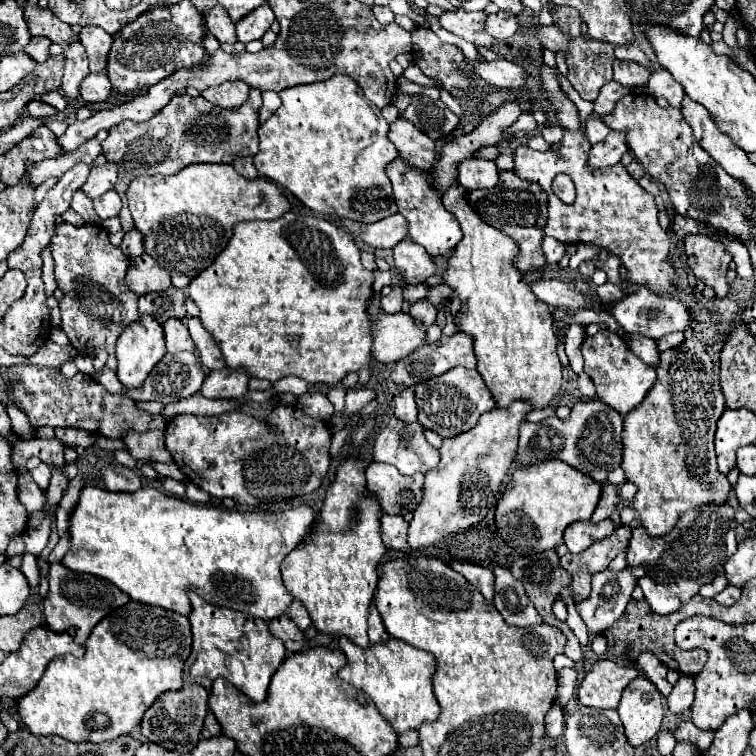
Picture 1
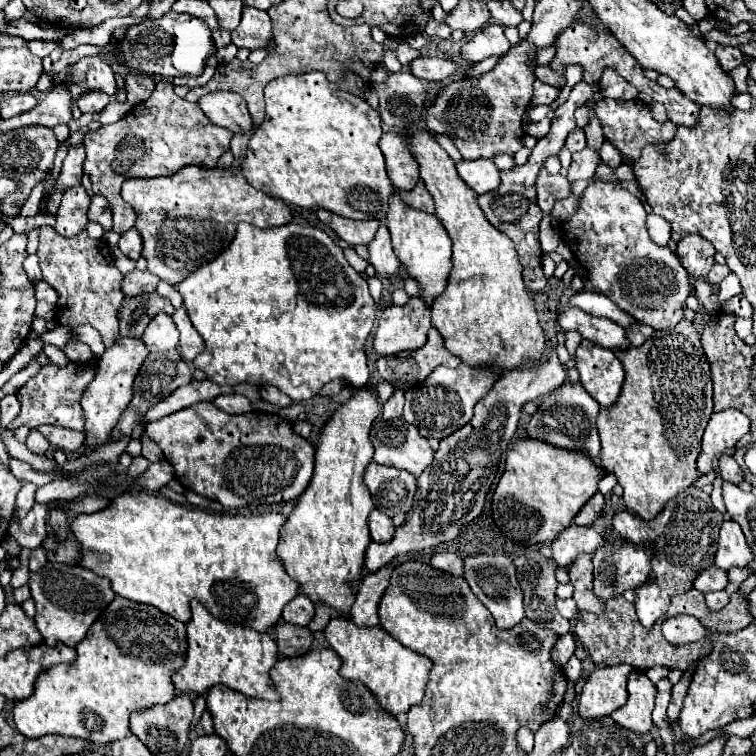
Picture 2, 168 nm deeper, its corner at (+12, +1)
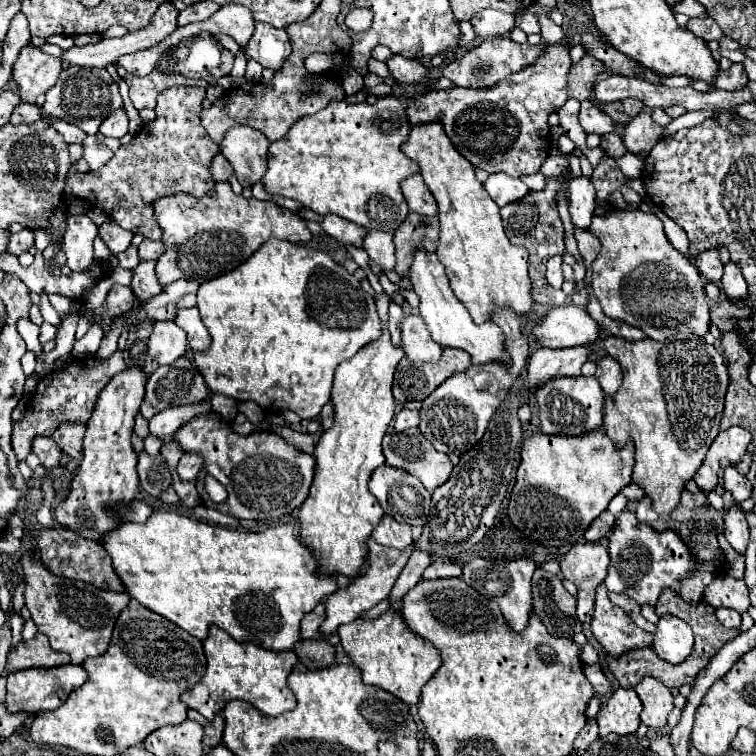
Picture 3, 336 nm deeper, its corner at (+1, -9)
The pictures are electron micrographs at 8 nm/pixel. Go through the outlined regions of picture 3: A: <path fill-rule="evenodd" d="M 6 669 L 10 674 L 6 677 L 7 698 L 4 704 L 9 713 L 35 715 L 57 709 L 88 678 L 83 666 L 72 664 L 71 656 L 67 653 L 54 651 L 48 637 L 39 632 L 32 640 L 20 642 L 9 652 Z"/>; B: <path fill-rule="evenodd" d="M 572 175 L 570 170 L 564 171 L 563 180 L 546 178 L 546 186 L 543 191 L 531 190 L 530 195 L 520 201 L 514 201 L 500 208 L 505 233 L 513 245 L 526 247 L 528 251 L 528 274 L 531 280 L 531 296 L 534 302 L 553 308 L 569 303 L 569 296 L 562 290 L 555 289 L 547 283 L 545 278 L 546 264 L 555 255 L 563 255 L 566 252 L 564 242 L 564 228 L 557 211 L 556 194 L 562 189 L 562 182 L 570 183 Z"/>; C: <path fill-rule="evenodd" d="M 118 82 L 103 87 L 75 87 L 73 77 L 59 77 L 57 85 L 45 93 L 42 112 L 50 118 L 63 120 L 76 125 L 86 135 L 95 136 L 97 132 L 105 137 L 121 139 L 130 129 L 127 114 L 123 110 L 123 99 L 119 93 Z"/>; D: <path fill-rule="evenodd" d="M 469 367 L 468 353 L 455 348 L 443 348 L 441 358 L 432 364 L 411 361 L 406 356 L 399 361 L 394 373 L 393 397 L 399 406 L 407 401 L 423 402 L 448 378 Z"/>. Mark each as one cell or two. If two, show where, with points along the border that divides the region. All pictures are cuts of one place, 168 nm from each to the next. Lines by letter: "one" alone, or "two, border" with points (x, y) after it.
A: two, border (71, 664), (51, 667), (30, 667), (10, 672)
B: one
C: two, border (122, 108), (116, 109), (110, 114), (99, 125), (98, 131)
D: one

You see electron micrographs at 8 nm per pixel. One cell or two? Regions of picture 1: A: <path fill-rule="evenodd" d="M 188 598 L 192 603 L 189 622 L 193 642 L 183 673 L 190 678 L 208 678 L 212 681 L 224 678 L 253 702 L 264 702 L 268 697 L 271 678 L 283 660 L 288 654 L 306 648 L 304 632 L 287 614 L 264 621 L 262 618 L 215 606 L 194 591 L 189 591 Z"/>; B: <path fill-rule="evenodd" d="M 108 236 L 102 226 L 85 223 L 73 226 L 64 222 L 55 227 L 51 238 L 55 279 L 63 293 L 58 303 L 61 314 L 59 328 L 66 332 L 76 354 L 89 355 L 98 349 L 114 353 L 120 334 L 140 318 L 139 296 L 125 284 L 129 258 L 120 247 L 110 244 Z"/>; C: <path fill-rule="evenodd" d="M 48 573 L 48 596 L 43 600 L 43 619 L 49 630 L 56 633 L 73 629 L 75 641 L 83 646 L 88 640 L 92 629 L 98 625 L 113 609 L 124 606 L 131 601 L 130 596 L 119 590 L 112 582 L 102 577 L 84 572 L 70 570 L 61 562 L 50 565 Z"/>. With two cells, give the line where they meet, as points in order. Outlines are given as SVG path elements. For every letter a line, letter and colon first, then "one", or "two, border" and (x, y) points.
A: two, border (269, 621), (268, 629), (285, 645), (288, 653)
B: one
C: one

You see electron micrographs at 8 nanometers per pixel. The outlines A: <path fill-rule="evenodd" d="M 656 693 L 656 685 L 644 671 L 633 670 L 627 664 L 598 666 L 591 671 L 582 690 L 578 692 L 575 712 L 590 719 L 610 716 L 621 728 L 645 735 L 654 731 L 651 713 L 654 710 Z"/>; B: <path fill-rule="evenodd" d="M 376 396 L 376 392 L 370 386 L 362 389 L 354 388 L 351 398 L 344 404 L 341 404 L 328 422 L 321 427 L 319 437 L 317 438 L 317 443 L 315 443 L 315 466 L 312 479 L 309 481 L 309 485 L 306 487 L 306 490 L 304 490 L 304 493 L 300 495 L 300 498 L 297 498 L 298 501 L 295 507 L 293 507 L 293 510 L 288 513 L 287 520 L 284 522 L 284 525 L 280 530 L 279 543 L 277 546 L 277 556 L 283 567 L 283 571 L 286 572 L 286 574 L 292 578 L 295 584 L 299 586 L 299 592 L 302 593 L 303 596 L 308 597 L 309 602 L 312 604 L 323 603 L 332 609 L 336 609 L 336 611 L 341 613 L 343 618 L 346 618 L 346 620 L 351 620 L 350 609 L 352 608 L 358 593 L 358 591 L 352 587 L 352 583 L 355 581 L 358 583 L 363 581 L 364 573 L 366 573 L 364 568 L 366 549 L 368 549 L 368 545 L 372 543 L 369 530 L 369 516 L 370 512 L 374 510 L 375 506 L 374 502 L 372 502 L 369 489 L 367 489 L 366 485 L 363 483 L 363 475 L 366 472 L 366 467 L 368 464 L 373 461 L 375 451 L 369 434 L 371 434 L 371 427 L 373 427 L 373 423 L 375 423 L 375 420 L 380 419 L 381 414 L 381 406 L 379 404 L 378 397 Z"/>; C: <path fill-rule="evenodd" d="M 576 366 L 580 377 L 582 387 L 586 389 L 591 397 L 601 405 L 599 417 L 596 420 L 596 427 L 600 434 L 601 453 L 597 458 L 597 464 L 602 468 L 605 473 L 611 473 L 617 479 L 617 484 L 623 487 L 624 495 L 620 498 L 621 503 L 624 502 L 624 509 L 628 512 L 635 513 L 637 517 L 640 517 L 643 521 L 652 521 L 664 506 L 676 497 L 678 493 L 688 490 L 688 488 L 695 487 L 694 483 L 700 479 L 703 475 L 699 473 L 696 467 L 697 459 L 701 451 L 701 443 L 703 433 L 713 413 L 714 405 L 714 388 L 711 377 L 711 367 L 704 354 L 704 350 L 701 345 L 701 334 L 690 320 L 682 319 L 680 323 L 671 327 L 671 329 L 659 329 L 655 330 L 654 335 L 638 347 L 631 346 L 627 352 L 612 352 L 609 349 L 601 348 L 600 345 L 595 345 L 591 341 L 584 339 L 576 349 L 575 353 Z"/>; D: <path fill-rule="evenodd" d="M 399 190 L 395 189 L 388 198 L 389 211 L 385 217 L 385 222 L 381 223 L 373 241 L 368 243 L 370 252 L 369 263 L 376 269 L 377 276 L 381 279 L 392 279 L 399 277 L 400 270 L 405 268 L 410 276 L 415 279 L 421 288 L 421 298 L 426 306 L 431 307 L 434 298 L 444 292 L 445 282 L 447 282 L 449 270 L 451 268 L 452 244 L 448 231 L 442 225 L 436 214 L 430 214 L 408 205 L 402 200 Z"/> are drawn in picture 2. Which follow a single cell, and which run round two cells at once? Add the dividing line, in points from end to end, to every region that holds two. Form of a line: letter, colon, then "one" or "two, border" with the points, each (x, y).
A: two, border (632, 669), (626, 681), (627, 698), (610, 715)
B: one
C: two, border (615, 352), (615, 356), (623, 364), (625, 373), (623, 386), (615, 402), (601, 408)
D: two, border (384, 222), (395, 255), (404, 267)

